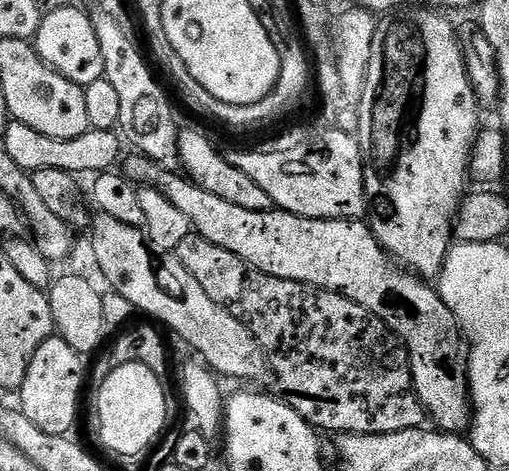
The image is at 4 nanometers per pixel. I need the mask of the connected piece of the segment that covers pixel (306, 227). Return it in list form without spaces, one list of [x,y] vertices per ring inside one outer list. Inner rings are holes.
[[[138,152],[128,153],[125,158],[125,173],[130,182],[136,184],[154,184],[189,219],[192,231],[200,234],[209,244],[225,248],[245,260],[253,268],[281,280],[293,280],[301,284],[316,286],[329,292],[337,292],[373,312],[389,327],[407,349],[411,361],[411,375],[415,385],[415,395],[423,405],[426,417],[431,418],[436,427],[445,434],[462,435],[470,427],[473,417],[471,405],[471,381],[467,378],[467,350],[459,321],[449,312],[445,300],[441,300],[438,289],[424,279],[408,272],[396,264],[391,255],[383,251],[383,245],[376,240],[370,225],[363,220],[349,218],[306,218],[293,212],[272,208],[265,212],[249,212],[249,208],[237,208],[213,192],[205,192],[196,182],[174,170],[163,170],[153,160]]]

